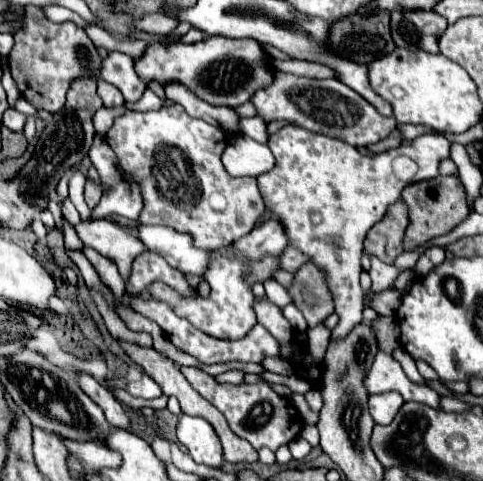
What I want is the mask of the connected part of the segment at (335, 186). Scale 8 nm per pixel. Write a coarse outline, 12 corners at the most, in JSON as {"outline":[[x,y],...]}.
{"outline":[[287,124],[257,178],[341,318],[363,322],[363,240],[435,178],[439,134],[371,156]]}

